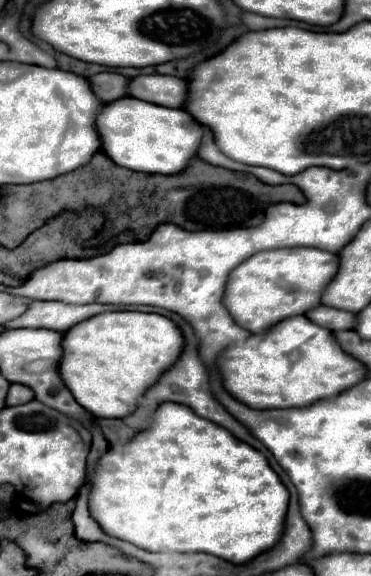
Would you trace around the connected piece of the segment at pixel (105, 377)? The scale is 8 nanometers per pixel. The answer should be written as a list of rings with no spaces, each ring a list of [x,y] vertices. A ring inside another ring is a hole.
[[[116,311],[102,313],[64,335],[64,357],[60,359],[60,377],[72,391],[74,399],[100,419],[120,419],[136,411],[136,403],[180,357],[184,337],[176,323],[158,313]]]

